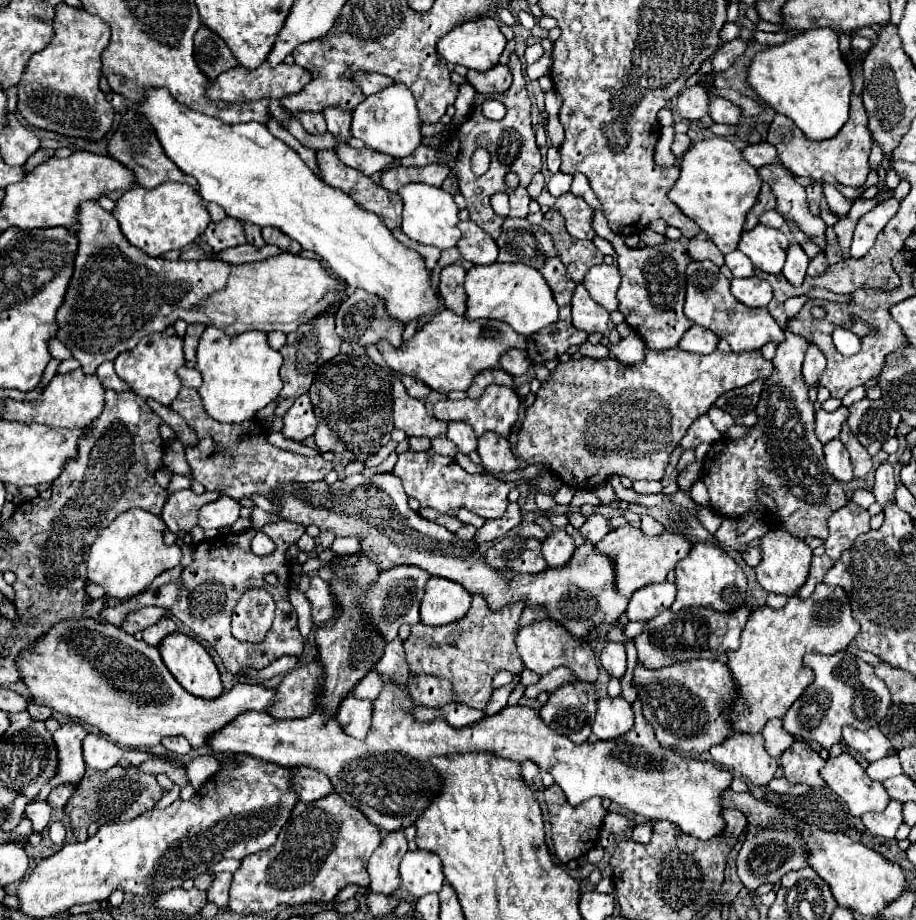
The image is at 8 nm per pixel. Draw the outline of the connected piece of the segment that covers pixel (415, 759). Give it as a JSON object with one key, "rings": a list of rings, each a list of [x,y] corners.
{"rings":[[[400,638],[386,644],[384,656],[376,664],[376,672],[388,676],[390,684],[386,684],[374,700],[374,718],[364,740],[352,738],[334,716],[328,718],[322,712],[294,720],[276,720],[268,712],[248,712],[216,732],[208,744],[224,756],[244,752],[284,768],[308,766],[326,774],[334,784],[334,790],[386,834],[412,826],[440,794],[442,778],[430,760],[458,752],[490,752],[518,764],[530,760],[540,770],[552,774],[572,806],[582,804],[592,796],[610,798],[622,808],[648,820],[668,820],[680,826],[684,834],[700,840],[708,840],[724,828],[720,794],[732,782],[732,774],[718,768],[714,762],[664,750],[656,742],[652,726],[642,716],[640,694],[632,704],[636,714],[632,734],[612,742],[598,740],[596,744],[574,744],[568,736],[548,728],[536,710],[520,704],[506,706],[498,714],[486,716],[464,728],[454,728],[444,718],[418,722],[412,714],[416,702],[404,686],[410,672],[404,662]]]}

